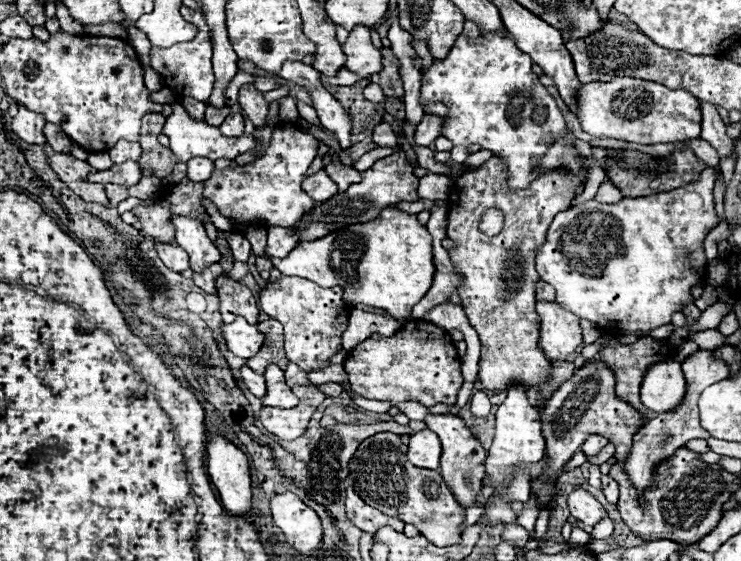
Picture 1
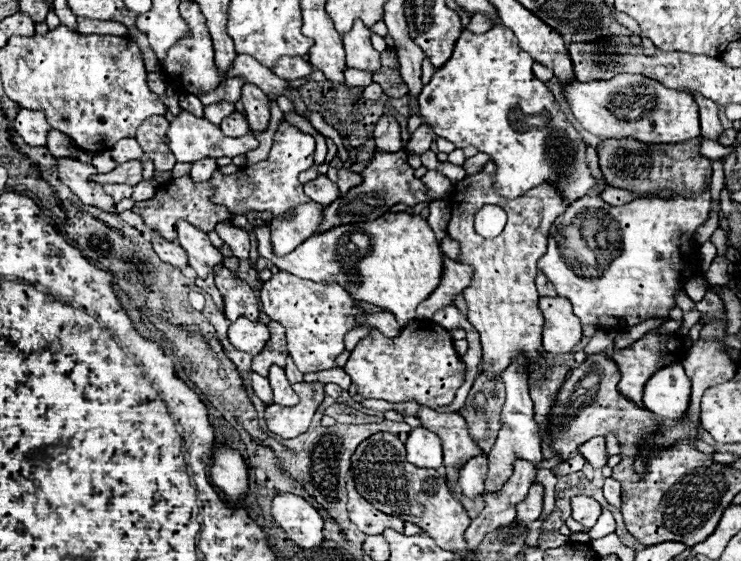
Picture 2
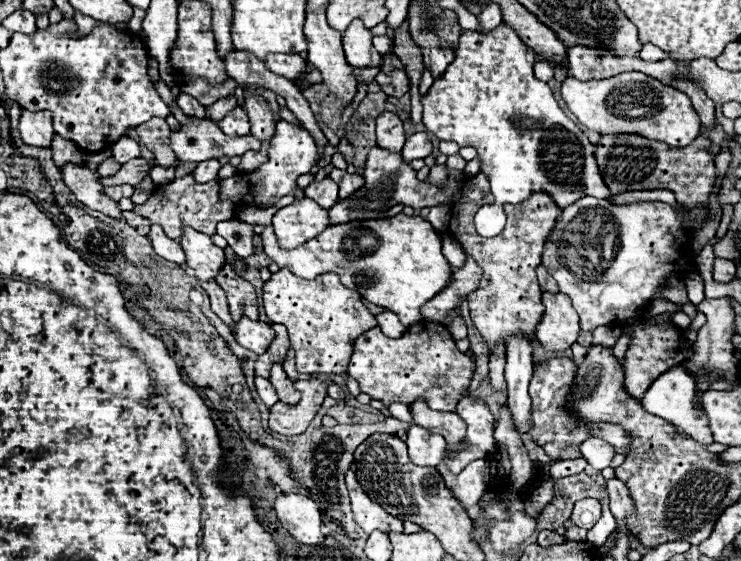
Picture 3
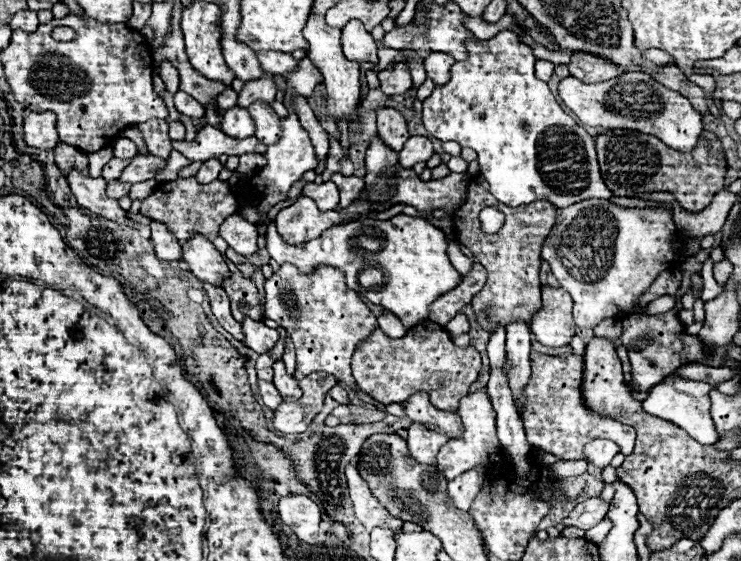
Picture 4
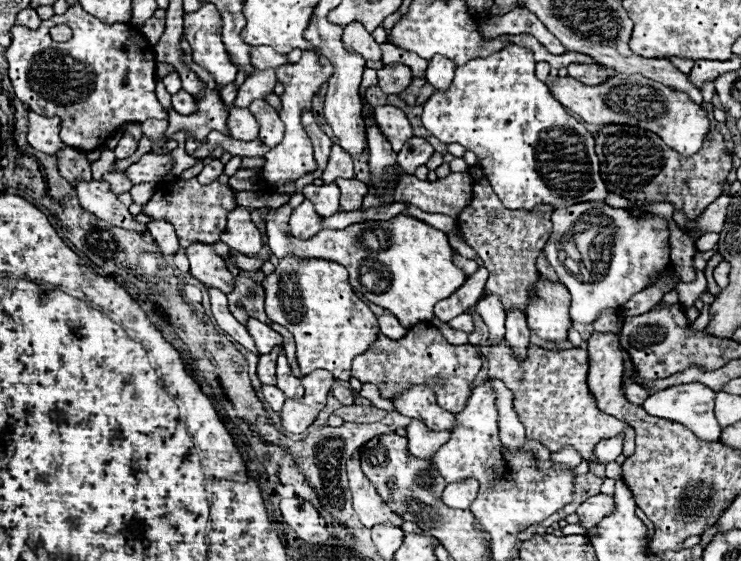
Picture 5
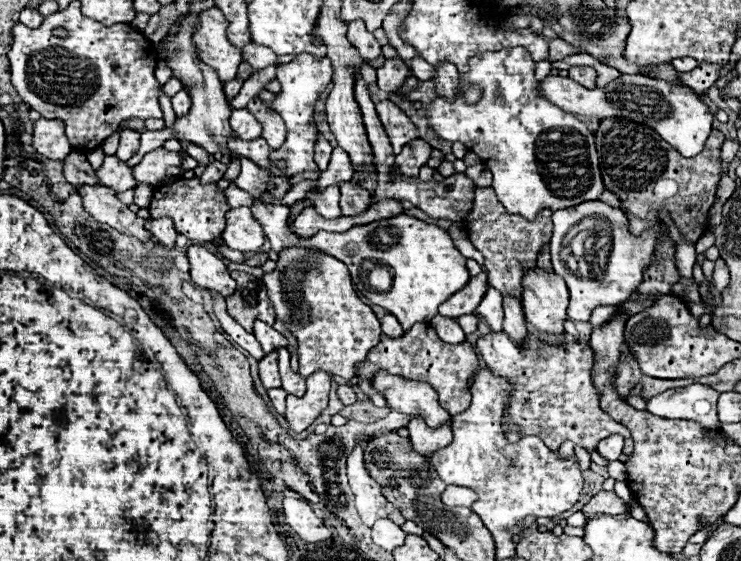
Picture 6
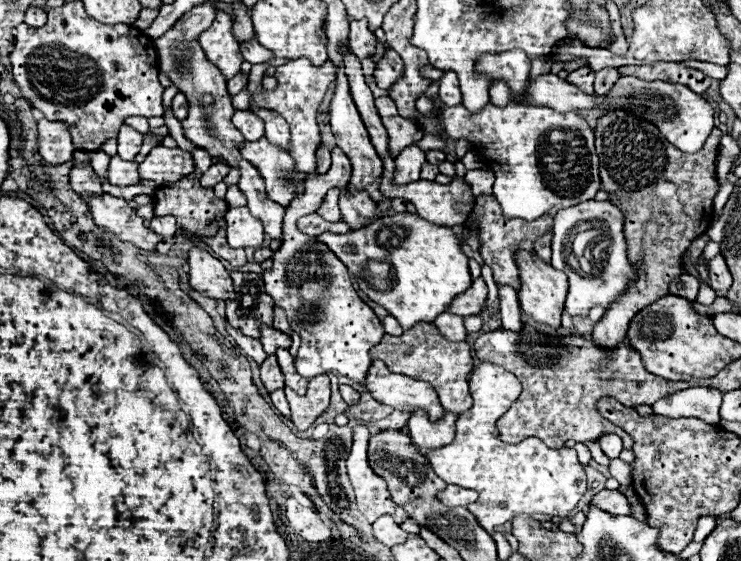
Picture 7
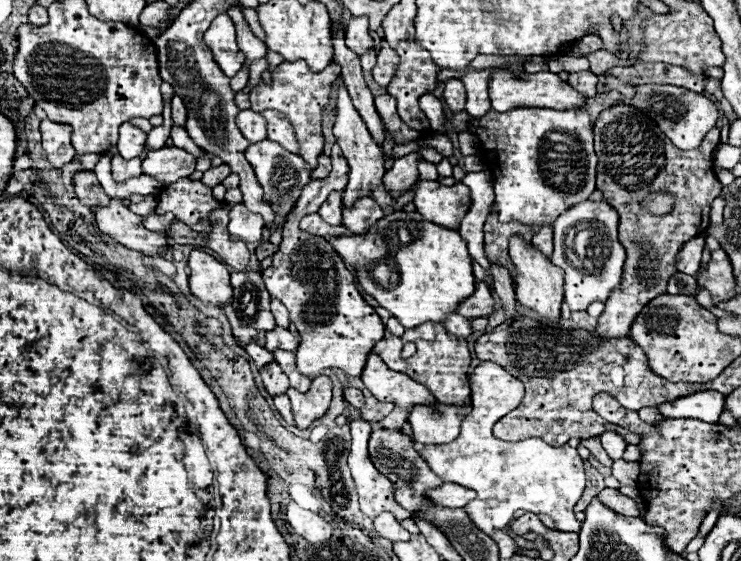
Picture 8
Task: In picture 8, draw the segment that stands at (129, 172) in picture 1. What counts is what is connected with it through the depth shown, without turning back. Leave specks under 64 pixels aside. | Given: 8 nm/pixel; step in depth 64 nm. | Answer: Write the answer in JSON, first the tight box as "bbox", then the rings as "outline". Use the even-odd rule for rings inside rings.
{"bbox":[142,146,196,186],"outline":[[[164,146],[160,150],[152,150],[142,162],[144,174],[154,176],[164,186],[180,178],[188,178],[194,172],[194,166],[196,158],[176,146]]]}

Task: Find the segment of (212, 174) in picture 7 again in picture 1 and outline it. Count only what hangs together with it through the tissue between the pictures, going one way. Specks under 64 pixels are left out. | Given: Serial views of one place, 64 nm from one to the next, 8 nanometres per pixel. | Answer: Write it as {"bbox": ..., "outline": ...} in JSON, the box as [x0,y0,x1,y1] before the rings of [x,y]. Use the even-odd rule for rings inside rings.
{"bbox":[188,158,214,182],"outline":[[[198,158],[198,160],[188,160],[188,178],[194,182],[204,182],[210,178],[214,170],[214,162],[206,160],[206,158]]]}

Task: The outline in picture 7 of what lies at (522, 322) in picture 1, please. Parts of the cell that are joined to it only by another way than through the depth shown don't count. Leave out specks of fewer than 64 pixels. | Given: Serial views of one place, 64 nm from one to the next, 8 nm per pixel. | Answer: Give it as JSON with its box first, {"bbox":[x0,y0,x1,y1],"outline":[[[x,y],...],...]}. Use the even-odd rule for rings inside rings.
{"bbox":[474,196,552,290],"outline":[[[482,196],[476,200],[474,214],[478,220],[480,230],[480,254],[484,258],[484,264],[488,264],[494,270],[496,284],[510,284],[514,290],[520,288],[518,280],[518,268],[514,264],[514,250],[528,250],[534,252],[534,240],[542,236],[546,230],[552,228],[552,218],[542,216],[542,220],[526,222],[526,220],[502,220],[502,208],[494,200],[494,196]]]}

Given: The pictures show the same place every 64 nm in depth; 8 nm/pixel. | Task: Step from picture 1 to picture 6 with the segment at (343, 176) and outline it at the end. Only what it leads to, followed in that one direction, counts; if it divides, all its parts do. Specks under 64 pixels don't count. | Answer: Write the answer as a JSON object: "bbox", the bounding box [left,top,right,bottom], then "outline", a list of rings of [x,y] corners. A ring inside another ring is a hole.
{"bbox":[340,182,370,216],"outline":[[[342,182],[340,186],[340,208],[342,216],[358,216],[370,208],[370,194],[356,182]]]}

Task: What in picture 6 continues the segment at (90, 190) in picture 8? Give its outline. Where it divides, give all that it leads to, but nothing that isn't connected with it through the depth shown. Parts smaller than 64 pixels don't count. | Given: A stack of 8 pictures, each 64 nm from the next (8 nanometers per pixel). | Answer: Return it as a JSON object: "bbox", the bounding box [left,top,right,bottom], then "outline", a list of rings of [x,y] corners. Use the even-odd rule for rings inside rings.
{"bbox":[64,152,100,190],"outline":[[[70,152],[70,158],[64,160],[64,176],[66,180],[80,190],[82,186],[98,186],[100,180],[94,172],[94,168],[90,166],[90,162],[86,160],[86,156],[82,152]]]}

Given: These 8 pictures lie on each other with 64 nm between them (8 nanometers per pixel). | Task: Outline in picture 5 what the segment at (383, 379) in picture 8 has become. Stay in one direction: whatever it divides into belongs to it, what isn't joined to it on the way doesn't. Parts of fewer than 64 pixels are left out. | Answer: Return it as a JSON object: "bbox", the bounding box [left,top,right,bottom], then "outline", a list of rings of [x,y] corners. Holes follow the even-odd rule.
{"bbox":[392,386,454,430],"outline":[[[412,386],[402,394],[392,398],[396,412],[410,416],[414,420],[422,420],[432,430],[452,430],[454,414],[446,412],[436,404],[436,396],[426,386]]]}

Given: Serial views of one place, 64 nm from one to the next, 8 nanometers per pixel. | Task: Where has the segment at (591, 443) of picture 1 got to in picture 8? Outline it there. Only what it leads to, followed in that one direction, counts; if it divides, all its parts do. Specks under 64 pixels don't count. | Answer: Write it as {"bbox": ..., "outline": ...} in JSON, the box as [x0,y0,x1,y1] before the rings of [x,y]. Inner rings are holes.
{"bbox":[600,432,626,460],"outline":[[[604,432],[602,436],[600,436],[600,440],[602,440],[602,446],[604,446],[604,450],[608,452],[608,456],[612,458],[612,460],[618,460],[618,458],[622,458],[622,454],[624,454],[624,450],[626,450],[626,440],[622,438],[622,436],[618,436],[616,432]]]}

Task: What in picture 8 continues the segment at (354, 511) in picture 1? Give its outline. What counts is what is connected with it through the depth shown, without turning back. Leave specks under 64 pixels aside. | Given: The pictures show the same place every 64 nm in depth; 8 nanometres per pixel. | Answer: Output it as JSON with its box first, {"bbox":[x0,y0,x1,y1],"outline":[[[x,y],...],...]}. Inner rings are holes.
{"bbox":[344,400,412,520],"outline":[[[344,400],[344,406],[346,406],[346,412],[348,412],[348,418],[350,418],[350,430],[352,430],[352,450],[350,450],[350,456],[348,456],[348,466],[352,470],[352,478],[356,482],[356,490],[358,490],[358,498],[360,498],[360,510],[370,516],[370,518],[376,518],[380,512],[392,512],[398,520],[404,520],[404,518],[410,518],[412,514],[402,508],[396,498],[394,498],[394,488],[392,488],[392,482],[382,476],[374,464],[370,462],[370,456],[368,456],[368,438],[370,438],[370,432],[372,432],[372,426],[368,420],[364,420],[358,412],[358,408],[354,408],[352,404],[348,404]]]}

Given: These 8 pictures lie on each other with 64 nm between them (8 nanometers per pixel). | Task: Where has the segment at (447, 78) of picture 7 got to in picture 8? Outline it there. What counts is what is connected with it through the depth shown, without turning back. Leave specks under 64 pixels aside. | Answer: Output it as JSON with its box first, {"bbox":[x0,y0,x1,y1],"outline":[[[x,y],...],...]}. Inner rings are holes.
{"bbox":[444,80,466,112],"outline":[[[448,80],[444,88],[444,102],[452,112],[466,110],[466,90],[460,80]]]}

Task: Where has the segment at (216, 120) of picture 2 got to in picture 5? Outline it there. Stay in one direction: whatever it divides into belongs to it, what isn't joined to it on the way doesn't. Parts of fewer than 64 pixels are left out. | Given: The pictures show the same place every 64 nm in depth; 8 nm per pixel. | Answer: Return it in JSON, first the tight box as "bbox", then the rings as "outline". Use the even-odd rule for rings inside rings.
{"bbox":[220,82,238,108],"outline":[[[232,82],[232,84],[226,84],[220,88],[220,96],[226,104],[226,108],[232,108],[234,106],[234,98],[236,98],[236,92],[238,92],[238,86]]]}

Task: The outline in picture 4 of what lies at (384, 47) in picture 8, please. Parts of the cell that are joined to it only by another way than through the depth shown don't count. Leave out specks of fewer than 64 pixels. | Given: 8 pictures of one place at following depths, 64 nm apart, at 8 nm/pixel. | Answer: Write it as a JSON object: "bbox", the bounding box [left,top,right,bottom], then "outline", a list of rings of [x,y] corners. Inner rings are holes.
{"bbox":[378,62,412,96],"outline":[[[402,62],[390,64],[386,70],[378,72],[378,78],[380,78],[380,88],[382,88],[382,92],[388,94],[388,96],[404,94],[404,92],[410,90],[410,86],[412,86],[410,70],[408,70],[408,66],[402,64]]]}

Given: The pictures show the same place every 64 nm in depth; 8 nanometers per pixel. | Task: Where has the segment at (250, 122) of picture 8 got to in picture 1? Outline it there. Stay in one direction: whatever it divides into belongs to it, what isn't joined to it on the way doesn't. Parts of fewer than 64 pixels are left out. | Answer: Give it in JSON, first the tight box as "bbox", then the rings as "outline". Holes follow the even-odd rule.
{"bbox":[220,112,244,138],"outline":[[[232,112],[232,114],[220,124],[220,132],[222,132],[224,136],[230,136],[230,138],[242,136],[242,134],[244,134],[244,116],[238,114],[238,112]]]}

